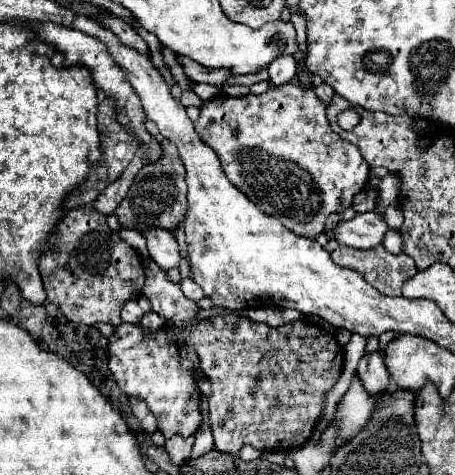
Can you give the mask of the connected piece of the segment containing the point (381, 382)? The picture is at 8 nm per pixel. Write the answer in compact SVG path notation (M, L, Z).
M379 353L365 355L359 361L357 375L359 375L359 379L363 383L363 389L367 393L371 393L371 395L387 393L387 389L389 389L389 373L387 373L387 367L385 367L383 357Z

